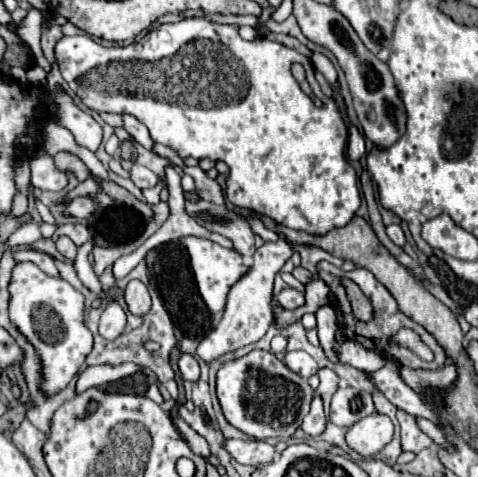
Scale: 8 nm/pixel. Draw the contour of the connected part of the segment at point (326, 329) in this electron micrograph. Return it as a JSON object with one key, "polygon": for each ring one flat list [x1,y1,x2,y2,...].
{"polygon":[[324,306,322,310,316,312,316,318,318,318,318,338,320,338,320,344,322,348,326,350,328,359,335,363,341,364,336,354,336,346,334,346,336,330,338,330,338,322,336,322,336,316,334,316,334,308,332,306]]}

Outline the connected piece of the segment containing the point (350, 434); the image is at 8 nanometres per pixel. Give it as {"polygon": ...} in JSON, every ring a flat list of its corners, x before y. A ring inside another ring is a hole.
{"polygon":[[372,414,348,428,346,444,362,458,368,458,378,454,392,440,392,432,394,426,388,416]]}

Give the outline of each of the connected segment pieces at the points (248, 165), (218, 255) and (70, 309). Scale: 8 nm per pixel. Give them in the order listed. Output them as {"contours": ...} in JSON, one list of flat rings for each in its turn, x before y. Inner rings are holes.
{"contours":[[[184,18,176,24,162,24,154,30,150,30,140,42,130,44,130,46,100,46,96,44,90,36,64,36,58,44,56,44,56,58,58,58,58,66,60,72,64,76,64,80,68,82,68,86,78,94,78,98,96,112,114,112,114,114,132,114,134,118,138,118,142,124,146,124,146,128,150,130,150,136,154,142,166,144,174,150,178,150,178,154,182,158,192,156,196,160,200,158,210,158,210,160,222,160,230,166,230,172,226,176,226,196,228,200,242,210,248,210,252,214,258,216,268,216,272,220,276,220,278,224,284,224,288,228,294,230,304,230,310,234,324,234,332,228,340,228,344,224,348,224,348,220,356,214,358,206,360,206,360,192,358,192,358,180,356,180,356,172,350,166,350,162,346,160,346,142,348,142,348,130,344,130,344,120,340,116,340,110,336,106,336,102,332,102,332,98,326,98,320,92,320,86,314,78,314,66,312,62,298,54,296,50,280,44,280,42,272,42,266,38,258,38,254,42,246,42,240,38,238,28,234,26,226,26,226,24,216,24,204,18],[300,62,306,70,306,80,312,88,312,92,322,100,322,106,316,108,312,104,312,100,302,92,298,80,292,76,292,64]],[[186,236,184,240,184,246,190,254,190,264,192,264,192,272,194,272,194,280,196,280,196,286,200,290,200,296,208,308,208,314,212,318,220,316,226,308,226,296,232,288,232,284,236,284,236,280,240,280,250,268,244,266,242,262,242,256,234,250,226,250,210,240,204,240,204,238,196,238,196,236]],[[18,262,12,268,8,292,10,320,38,350,44,372,44,390,54,394,74,378,92,350,92,334,84,324,84,296,64,278,48,276,32,262]]]}

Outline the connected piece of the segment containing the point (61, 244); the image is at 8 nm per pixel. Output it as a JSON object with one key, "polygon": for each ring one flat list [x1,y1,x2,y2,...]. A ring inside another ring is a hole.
{"polygon":[[60,236,58,240,56,240,56,248,58,248,58,252,66,258,66,260,74,260,76,258,76,244,68,238,68,236]]}

